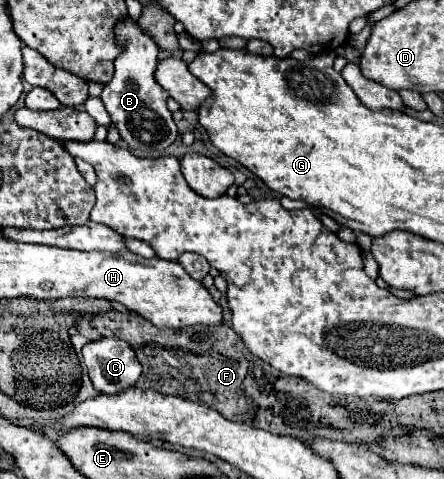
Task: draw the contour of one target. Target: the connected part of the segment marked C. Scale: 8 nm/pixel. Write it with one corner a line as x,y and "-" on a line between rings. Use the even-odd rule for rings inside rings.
120,338
88,342
82,348
82,356
94,388
102,394
122,392
122,388
134,386
142,372
136,352

